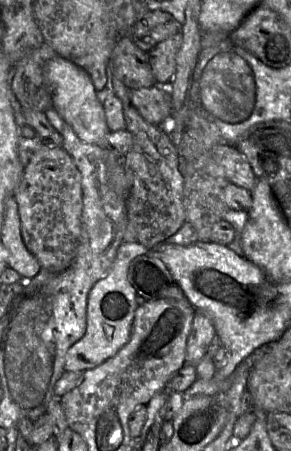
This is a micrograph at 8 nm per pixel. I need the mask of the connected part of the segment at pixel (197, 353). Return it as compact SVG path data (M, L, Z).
M196 310L187 340L186 365L194 367L198 365L205 356L215 334L212 322L203 312Z

